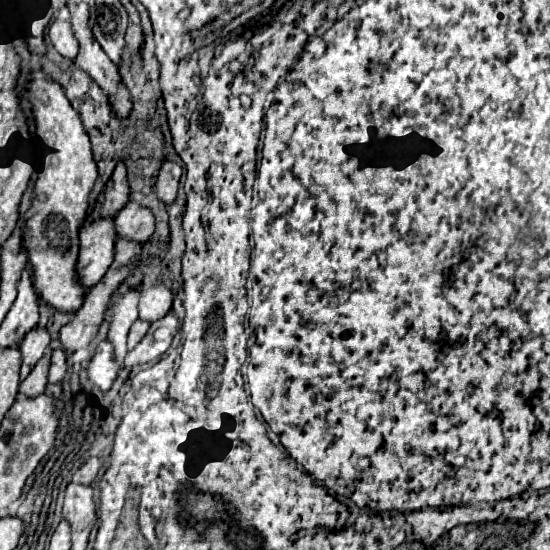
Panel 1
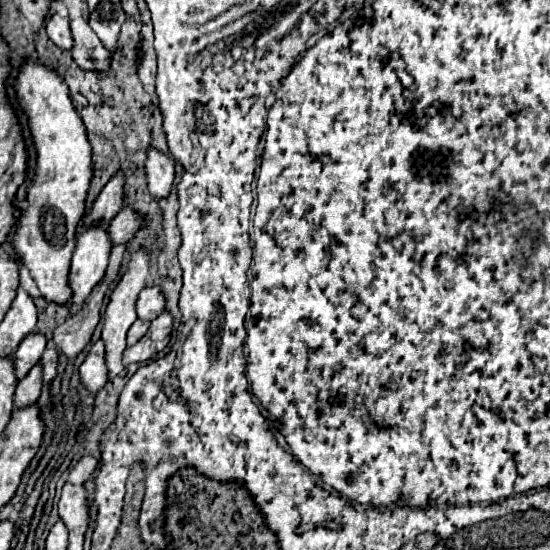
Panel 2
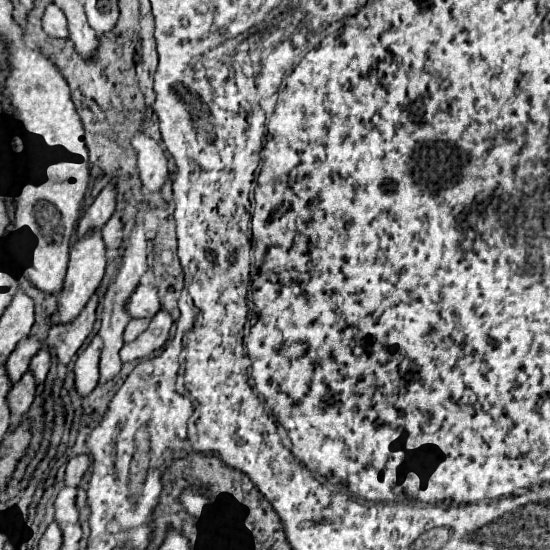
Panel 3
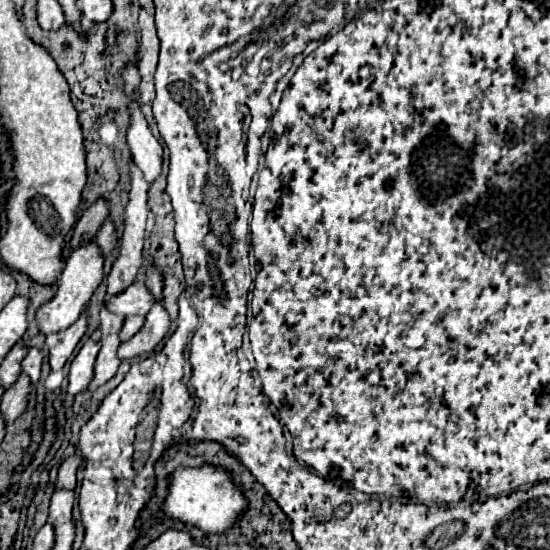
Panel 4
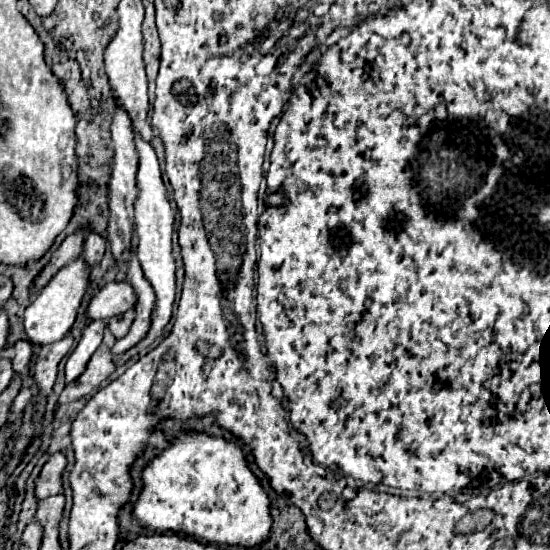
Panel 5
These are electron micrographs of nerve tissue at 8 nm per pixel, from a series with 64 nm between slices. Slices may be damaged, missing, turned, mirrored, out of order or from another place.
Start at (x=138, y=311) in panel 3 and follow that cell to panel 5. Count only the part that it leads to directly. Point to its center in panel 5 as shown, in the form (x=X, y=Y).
(x=114, y=299)

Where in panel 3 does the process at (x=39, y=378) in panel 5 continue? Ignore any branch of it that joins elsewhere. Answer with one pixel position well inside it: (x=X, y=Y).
(x=66, y=339)

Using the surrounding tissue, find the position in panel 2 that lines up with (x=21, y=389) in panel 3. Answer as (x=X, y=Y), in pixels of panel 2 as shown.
(x=21, y=389)

